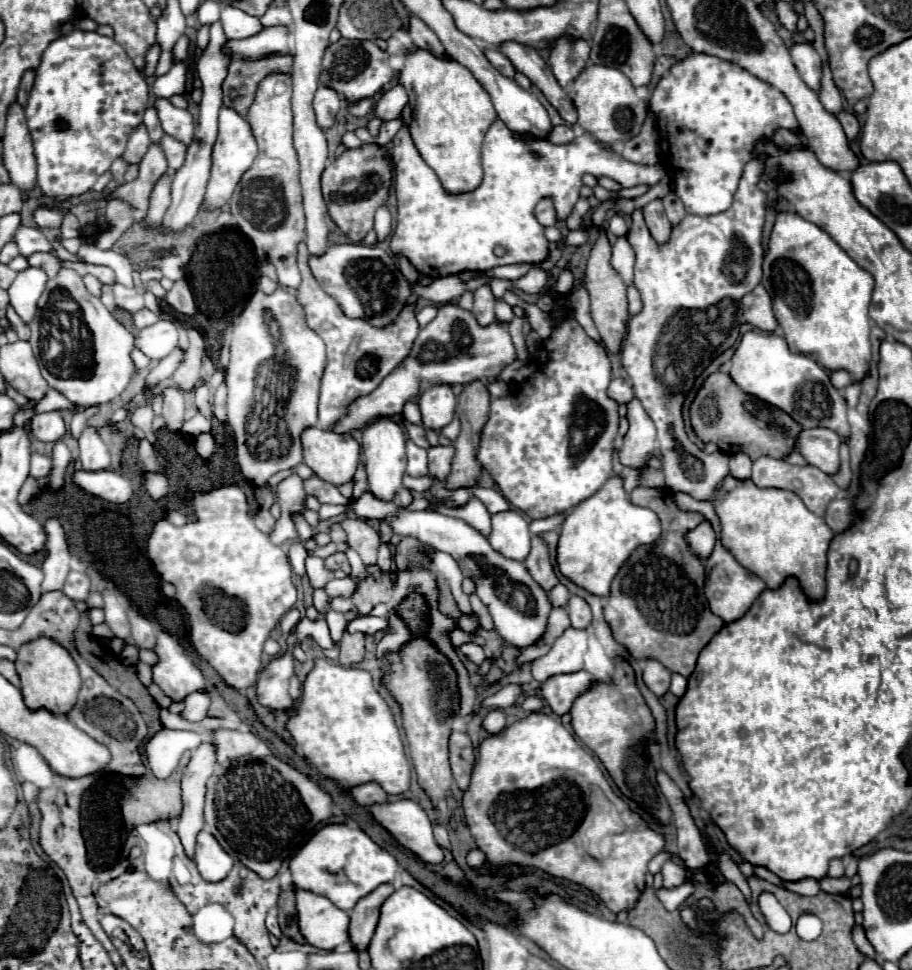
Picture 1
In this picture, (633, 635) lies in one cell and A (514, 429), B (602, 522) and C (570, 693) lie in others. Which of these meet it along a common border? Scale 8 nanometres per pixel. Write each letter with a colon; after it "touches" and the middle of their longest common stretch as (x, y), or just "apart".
A: apart
B: touches (645, 544)
C: apart

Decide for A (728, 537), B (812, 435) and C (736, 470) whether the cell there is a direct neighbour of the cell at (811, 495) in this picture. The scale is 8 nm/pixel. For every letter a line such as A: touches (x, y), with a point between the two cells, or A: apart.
A: touches (787, 490)
B: touches (820, 469)
C: touches (751, 469)

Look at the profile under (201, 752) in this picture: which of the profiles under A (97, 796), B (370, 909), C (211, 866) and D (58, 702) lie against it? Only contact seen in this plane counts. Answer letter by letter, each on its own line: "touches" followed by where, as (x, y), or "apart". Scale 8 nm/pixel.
A: touches (181, 795)
B: apart
C: touches (196, 843)
D: apart

